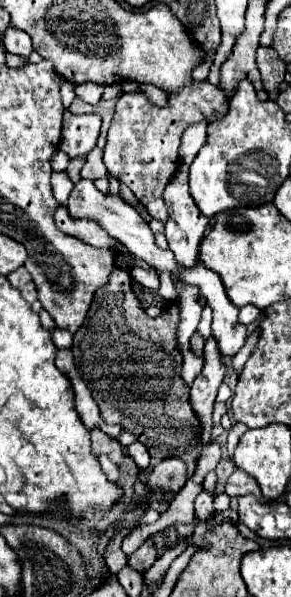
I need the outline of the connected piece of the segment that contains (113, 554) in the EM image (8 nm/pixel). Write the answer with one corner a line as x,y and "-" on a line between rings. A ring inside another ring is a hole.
126,531
116,533
116,535
114,535
114,541
108,545
108,549
106,549
106,553
104,553
104,561
108,563
110,571
114,571
114,573
118,573
124,565
128,565
128,557
126,557
126,555
122,553
122,549
120,549
120,543
122,543
124,537
126,537

